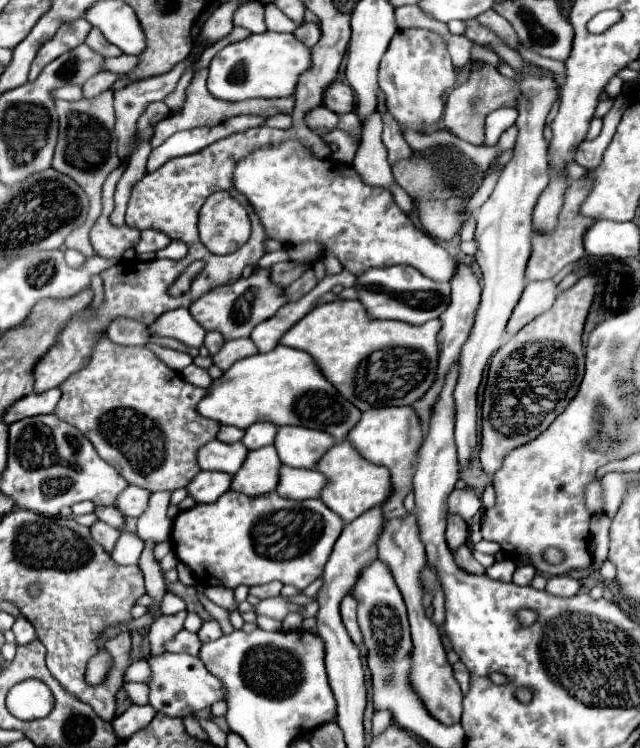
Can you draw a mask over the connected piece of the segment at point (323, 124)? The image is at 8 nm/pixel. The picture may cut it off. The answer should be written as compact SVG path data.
M320 106L314 108L314 112L310 112L306 120L312 130L334 130L338 124L338 114L330 112L326 106Z

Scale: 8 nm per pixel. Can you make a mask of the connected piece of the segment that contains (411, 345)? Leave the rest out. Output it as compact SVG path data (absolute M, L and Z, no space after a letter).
M334 300L328 304L320 304L312 308L298 324L294 324L282 338L280 344L308 352L318 364L320 372L326 380L342 394L350 404L360 408L362 412L368 408L380 406L410 406L418 400L434 382L436 366L438 366L438 348L436 334L440 330L440 320L428 320L426 324L414 326L398 320L370 320L358 304L358 300Z

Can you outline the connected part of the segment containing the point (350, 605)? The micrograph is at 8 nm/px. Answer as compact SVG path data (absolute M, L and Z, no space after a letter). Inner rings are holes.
M348 594L342 600L342 604L340 604L340 614L342 614L342 622L344 622L350 638L354 640L354 644L360 644L362 642L362 634L360 634L360 628L356 624L356 606L358 606L356 598Z

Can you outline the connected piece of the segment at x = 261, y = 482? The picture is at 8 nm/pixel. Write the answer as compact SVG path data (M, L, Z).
M264 446L248 452L242 468L232 476L230 490L246 496L260 496L276 488L280 458L274 446Z

